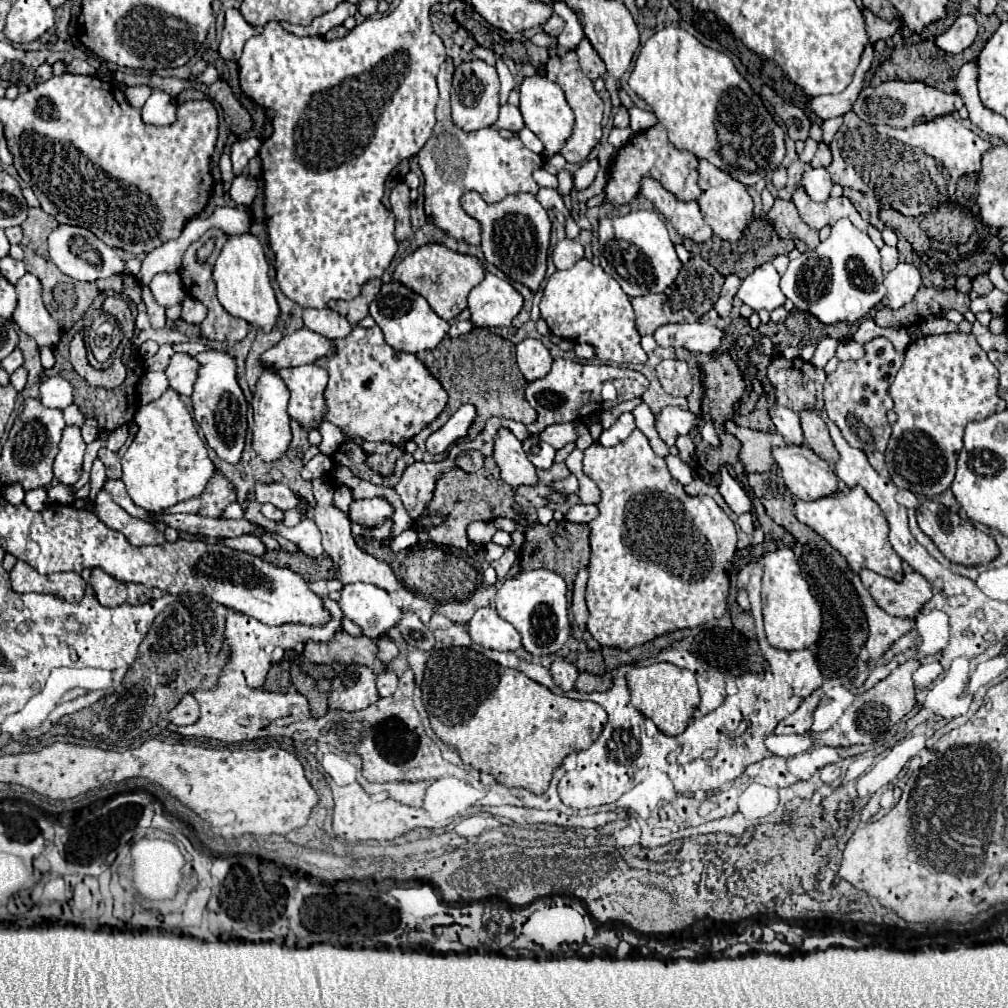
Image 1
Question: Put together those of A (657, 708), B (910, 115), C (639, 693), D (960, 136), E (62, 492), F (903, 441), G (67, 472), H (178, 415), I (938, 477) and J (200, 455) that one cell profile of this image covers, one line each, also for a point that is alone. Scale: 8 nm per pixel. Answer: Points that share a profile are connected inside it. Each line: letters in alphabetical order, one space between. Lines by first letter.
A C
B
D
E
F I
G
H J

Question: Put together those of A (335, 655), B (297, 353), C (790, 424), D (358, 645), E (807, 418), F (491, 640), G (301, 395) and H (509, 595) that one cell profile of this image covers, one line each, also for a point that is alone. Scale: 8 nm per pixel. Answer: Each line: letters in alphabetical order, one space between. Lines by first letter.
A D
B
C
E
F
G
H

